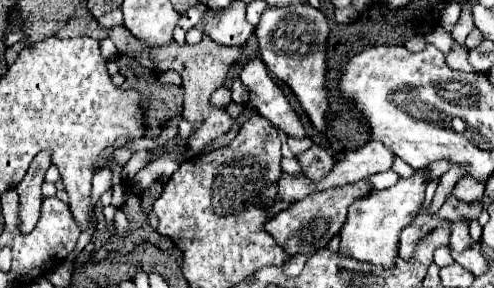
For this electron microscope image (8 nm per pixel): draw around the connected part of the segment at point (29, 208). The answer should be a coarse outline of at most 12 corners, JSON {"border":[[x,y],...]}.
{"border":[[42,150],[30,164],[20,194],[20,230],[40,218],[44,174],[52,164]]}

